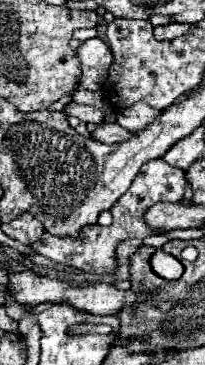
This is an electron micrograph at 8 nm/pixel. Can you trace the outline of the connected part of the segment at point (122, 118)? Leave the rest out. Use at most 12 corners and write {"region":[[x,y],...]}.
{"region":[[146,103],[118,111],[116,119],[128,131],[142,131],[160,111]]}

